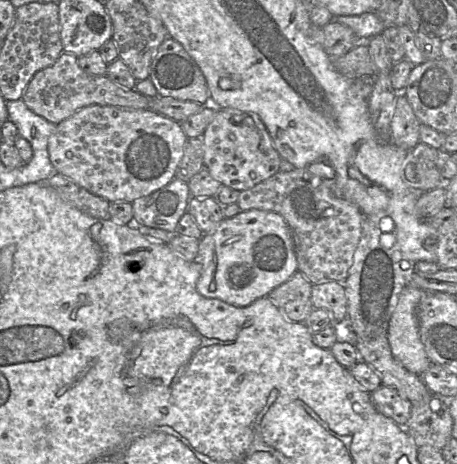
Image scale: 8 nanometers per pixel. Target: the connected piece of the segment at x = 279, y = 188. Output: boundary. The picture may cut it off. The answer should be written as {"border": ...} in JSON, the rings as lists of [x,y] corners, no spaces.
{"border":[[[308,166],[290,172],[279,170],[276,174],[252,188],[239,191],[236,203],[242,211],[250,209],[274,211],[284,218],[293,239],[298,271],[312,285],[327,281],[343,283],[352,266],[354,253],[360,240],[363,215],[356,204],[334,194],[334,178],[321,178],[320,183],[313,186],[311,180],[306,181],[303,178],[307,170]]]}

